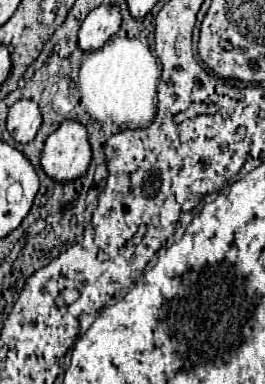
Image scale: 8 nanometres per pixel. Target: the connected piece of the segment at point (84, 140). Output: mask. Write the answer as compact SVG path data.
M66 120L52 132L42 150L40 166L48 178L66 184L82 178L92 160L86 128L76 120Z

